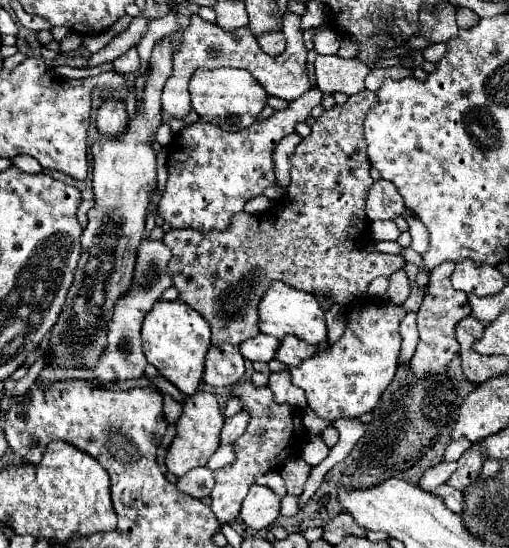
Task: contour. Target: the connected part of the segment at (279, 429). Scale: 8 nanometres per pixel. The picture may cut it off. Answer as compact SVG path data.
M245 381L233 387L231 397L237 397L241 401L241 409L249 413L249 425L245 433L233 443L233 449L237 453L237 461L229 465L229 469L217 469L215 475L215 487L211 491L211 509L217 515L219 523L233 523L239 515L241 503L249 491L249 487L255 483L253 479L257 475L267 475L271 471L279 471L287 461L295 459L299 455L301 441L307 439L307 431L301 421L301 411L289 403L275 403L271 389L255 387L253 381Z

